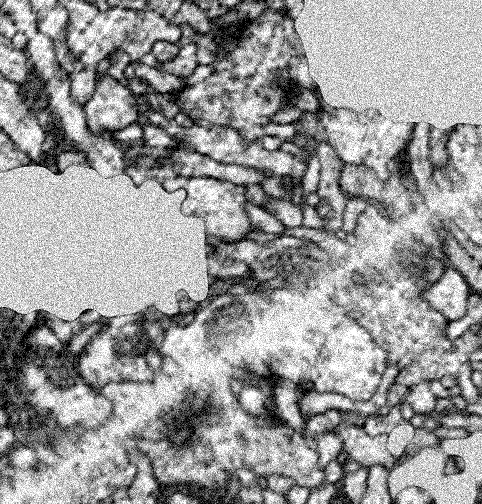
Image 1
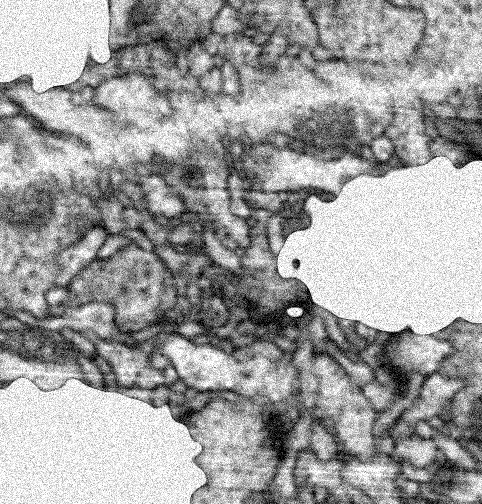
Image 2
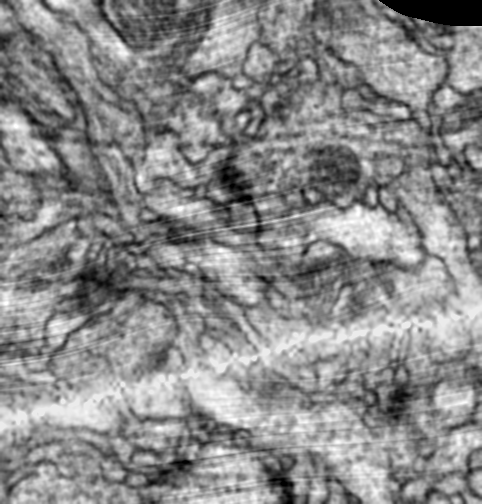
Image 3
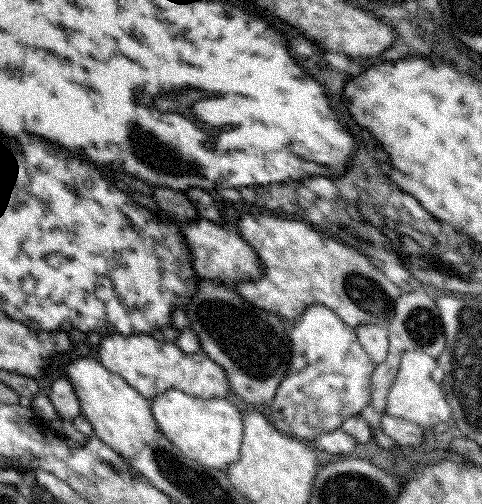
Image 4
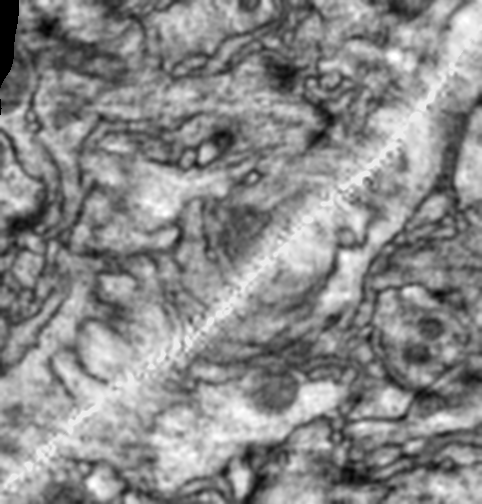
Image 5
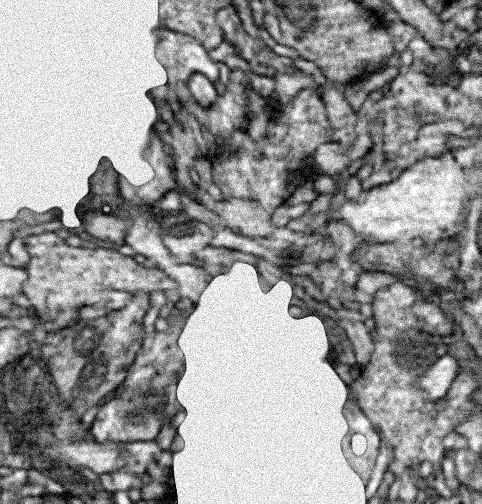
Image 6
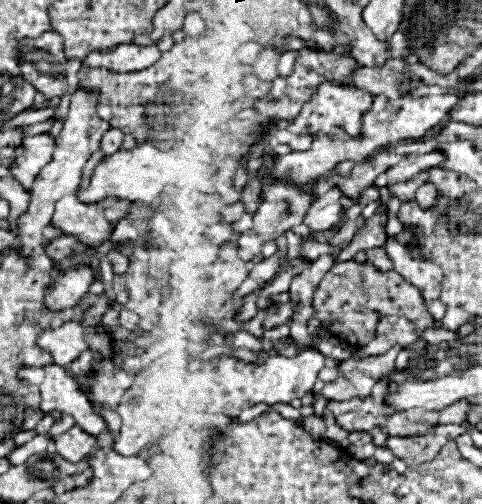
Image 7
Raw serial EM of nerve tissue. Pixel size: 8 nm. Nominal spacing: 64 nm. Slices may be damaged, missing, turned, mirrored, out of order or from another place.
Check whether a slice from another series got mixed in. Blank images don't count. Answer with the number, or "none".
4

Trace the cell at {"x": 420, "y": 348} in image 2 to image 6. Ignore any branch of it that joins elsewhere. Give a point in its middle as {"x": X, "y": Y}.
{"x": 436, "y": 381}

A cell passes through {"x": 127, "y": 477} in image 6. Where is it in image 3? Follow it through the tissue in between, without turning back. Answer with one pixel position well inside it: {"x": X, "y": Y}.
{"x": 141, "y": 458}

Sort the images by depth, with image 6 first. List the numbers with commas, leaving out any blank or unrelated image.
6, 1, 5, 3, 7, 2

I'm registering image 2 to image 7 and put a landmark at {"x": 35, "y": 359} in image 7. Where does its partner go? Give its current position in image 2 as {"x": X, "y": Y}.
{"x": 457, "y": 367}

